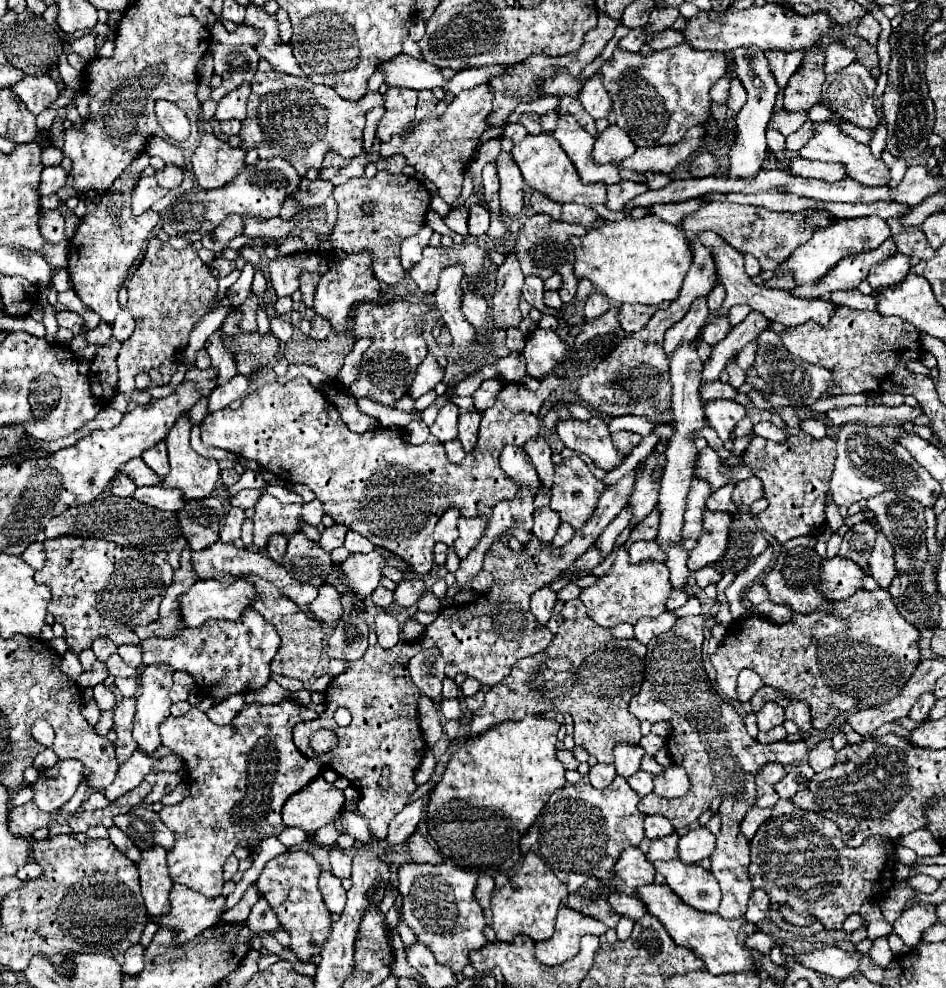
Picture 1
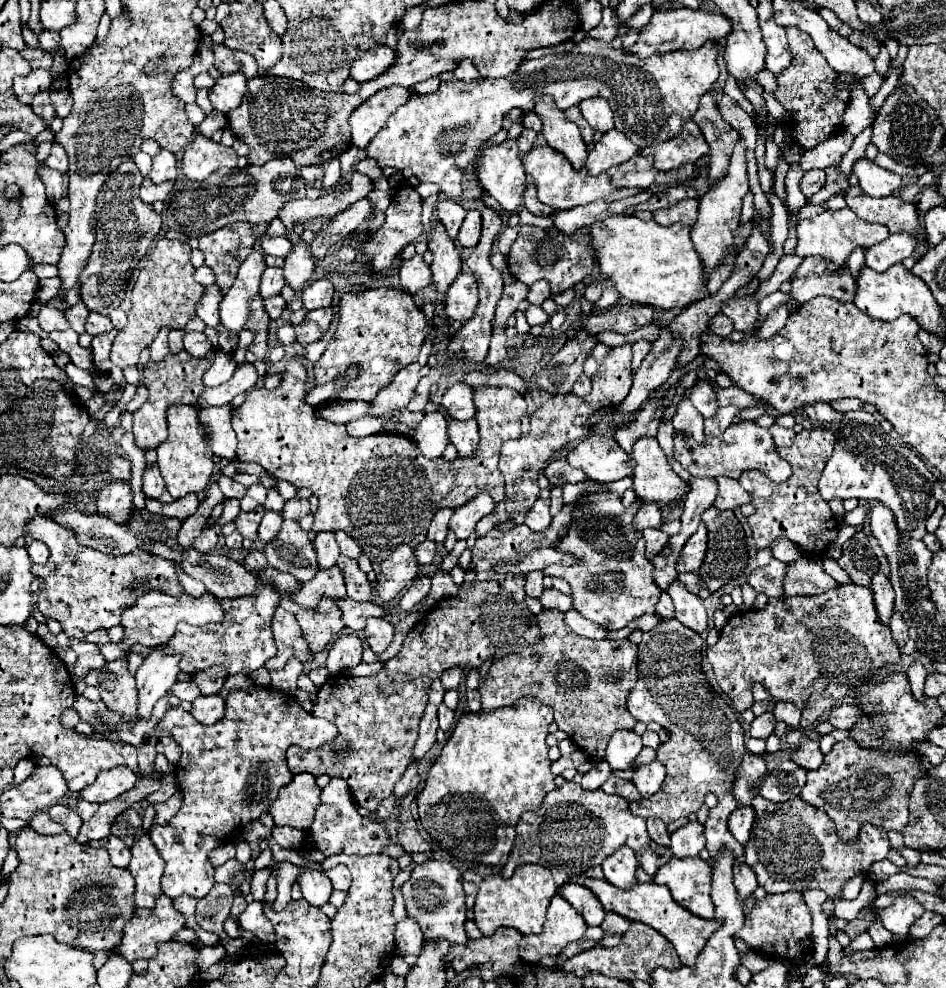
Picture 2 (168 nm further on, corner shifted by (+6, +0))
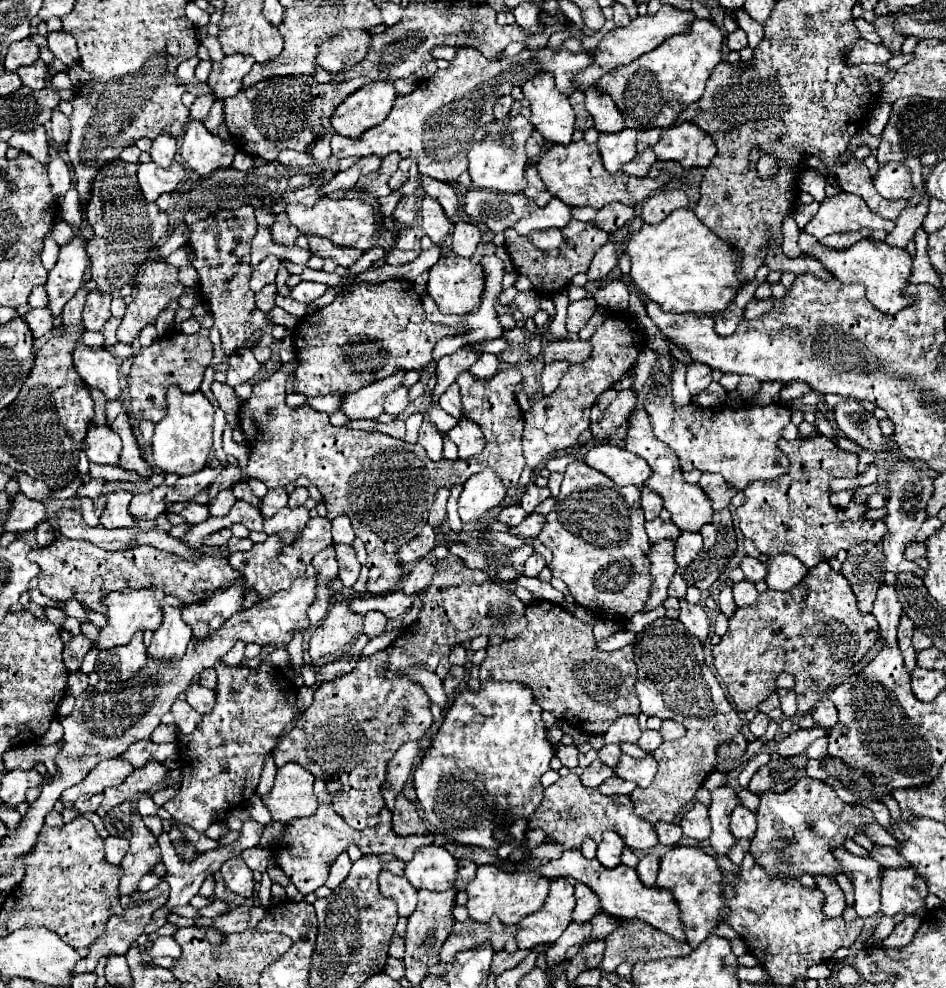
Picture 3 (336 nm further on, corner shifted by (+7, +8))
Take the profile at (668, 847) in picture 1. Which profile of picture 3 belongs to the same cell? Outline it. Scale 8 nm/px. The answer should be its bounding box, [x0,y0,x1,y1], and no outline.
[636,852,660,884]

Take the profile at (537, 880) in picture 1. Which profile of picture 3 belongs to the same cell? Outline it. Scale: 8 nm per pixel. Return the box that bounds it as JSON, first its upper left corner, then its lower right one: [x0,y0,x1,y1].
[466,864,550,924]

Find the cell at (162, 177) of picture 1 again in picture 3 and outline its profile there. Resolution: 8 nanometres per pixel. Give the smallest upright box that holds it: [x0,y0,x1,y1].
[150,136,178,168]

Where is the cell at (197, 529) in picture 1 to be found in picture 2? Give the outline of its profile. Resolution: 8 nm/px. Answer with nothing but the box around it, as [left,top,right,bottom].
[193,528,219,552]

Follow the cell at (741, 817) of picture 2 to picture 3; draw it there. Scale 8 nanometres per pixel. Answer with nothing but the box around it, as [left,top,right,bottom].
[730,806,756,840]

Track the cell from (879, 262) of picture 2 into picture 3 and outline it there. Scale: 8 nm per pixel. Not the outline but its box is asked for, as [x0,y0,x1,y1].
[886,190,928,248]

